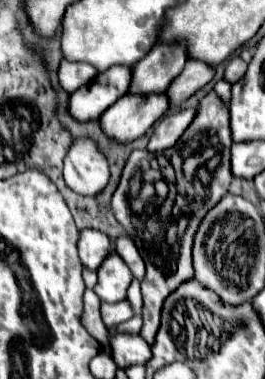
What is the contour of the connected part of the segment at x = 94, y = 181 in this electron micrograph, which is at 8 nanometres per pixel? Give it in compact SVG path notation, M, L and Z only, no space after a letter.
M77 137L65 157L65 185L83 195L95 197L109 181L109 165L91 137Z

